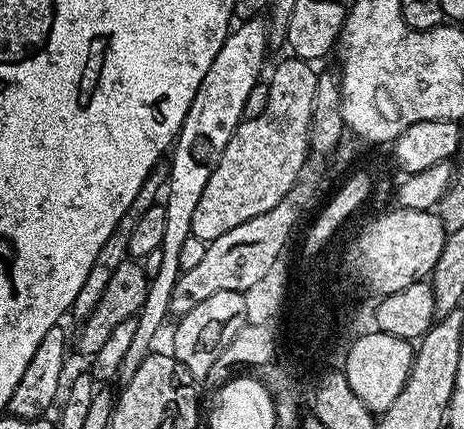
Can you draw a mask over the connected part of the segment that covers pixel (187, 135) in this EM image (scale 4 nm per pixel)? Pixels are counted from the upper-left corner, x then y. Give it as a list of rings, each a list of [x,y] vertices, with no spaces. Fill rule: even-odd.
[[[261,16],[247,18],[240,25],[238,30],[237,27],[230,29],[215,60],[211,60],[211,68],[207,68],[207,76],[203,76],[203,84],[199,84],[191,100],[191,108],[181,125],[181,131],[171,147],[173,159],[168,159],[167,162],[169,177],[167,193],[163,198],[167,225],[163,231],[163,244],[160,249],[161,264],[159,272],[151,276],[147,300],[136,317],[135,337],[131,340],[131,348],[127,348],[127,356],[123,356],[119,375],[122,383],[129,382],[139,372],[139,364],[143,364],[145,357],[154,349],[153,341],[156,340],[165,318],[170,317],[171,292],[182,272],[179,268],[179,252],[183,249],[183,240],[192,235],[191,220],[195,220],[195,207],[203,197],[207,180],[211,180],[211,176],[217,173],[217,162],[223,156],[223,148],[227,148],[235,128],[245,118],[245,105],[247,96],[251,96],[251,88],[255,88],[262,81],[261,69],[265,66],[265,53],[271,49],[266,19]]]

